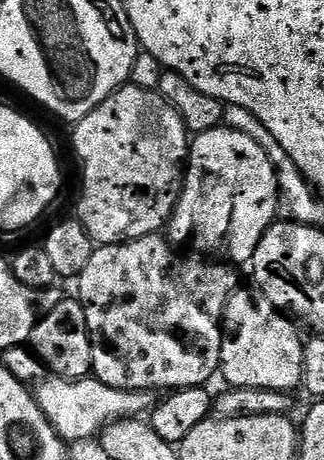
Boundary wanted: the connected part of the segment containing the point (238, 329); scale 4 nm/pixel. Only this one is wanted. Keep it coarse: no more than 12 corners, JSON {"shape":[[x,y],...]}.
{"shape":[[255,288],[224,308],[219,372],[234,389],[296,391],[297,326]]}

